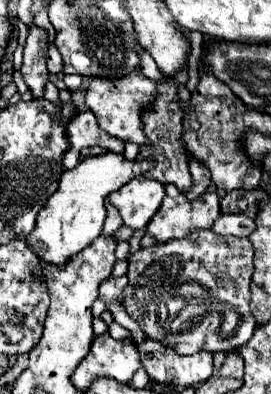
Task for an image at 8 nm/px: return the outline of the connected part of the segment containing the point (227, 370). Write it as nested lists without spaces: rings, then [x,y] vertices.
[[[236,350],[228,352],[222,368],[218,370],[218,374],[220,376],[230,376],[230,378],[242,378],[242,374],[244,374],[244,360],[242,360],[242,356]]]

